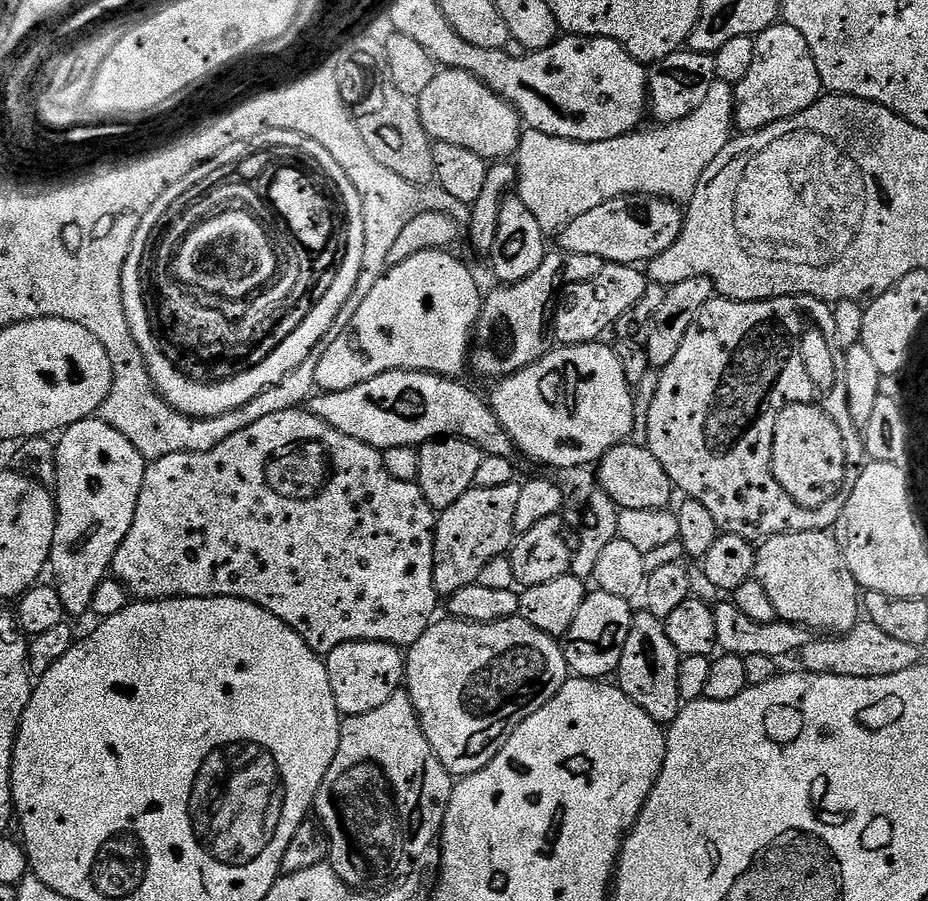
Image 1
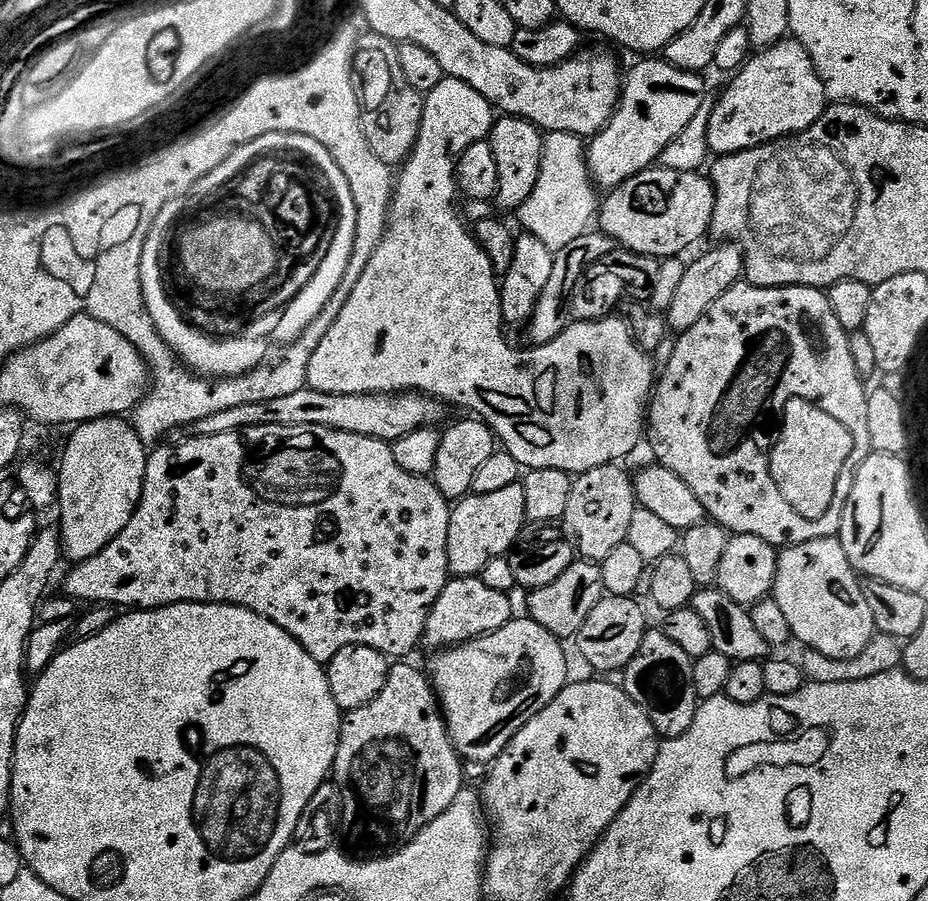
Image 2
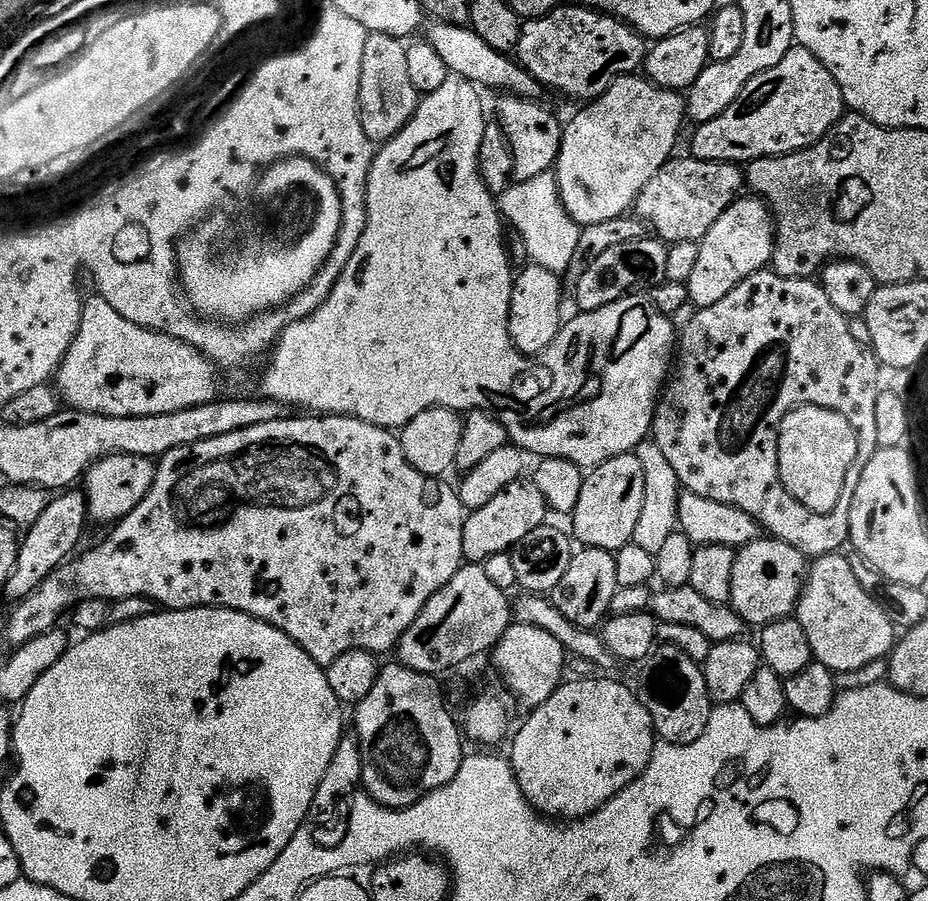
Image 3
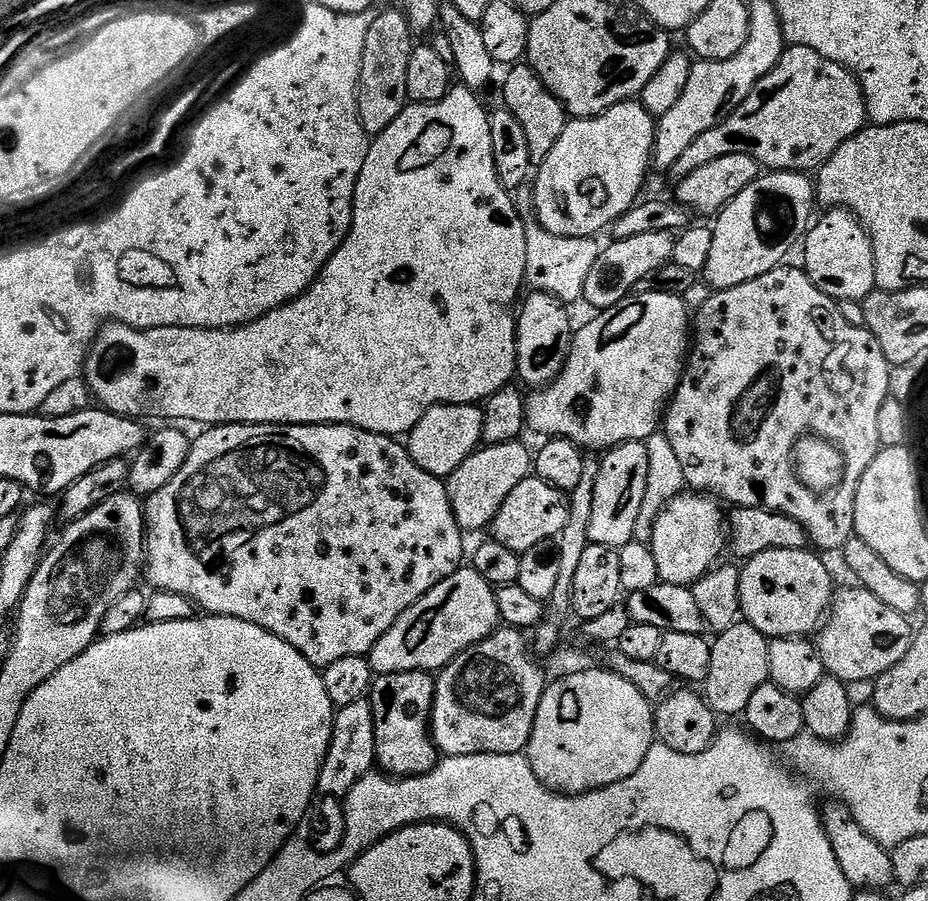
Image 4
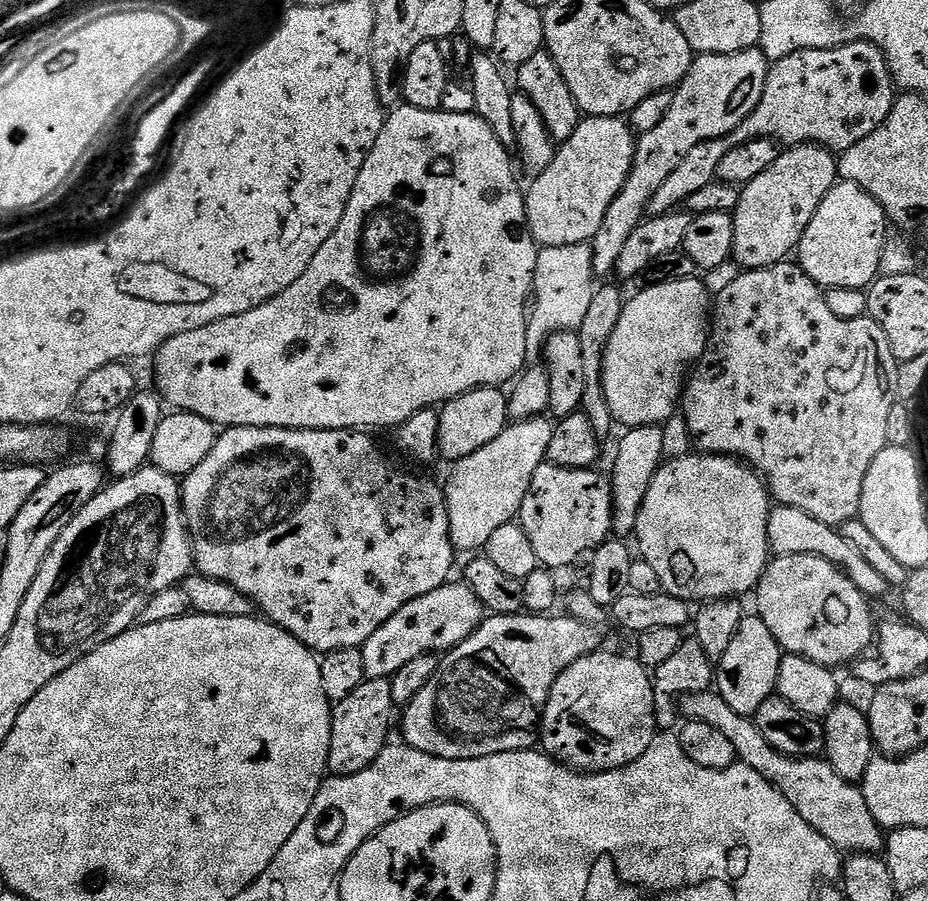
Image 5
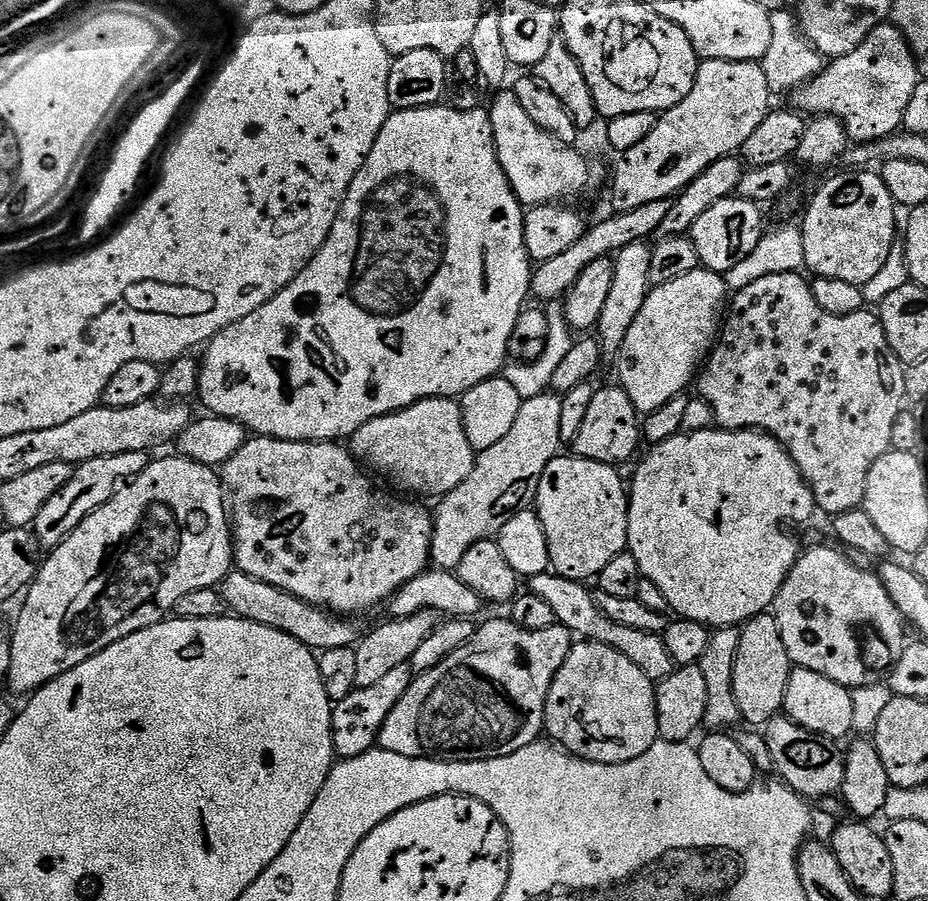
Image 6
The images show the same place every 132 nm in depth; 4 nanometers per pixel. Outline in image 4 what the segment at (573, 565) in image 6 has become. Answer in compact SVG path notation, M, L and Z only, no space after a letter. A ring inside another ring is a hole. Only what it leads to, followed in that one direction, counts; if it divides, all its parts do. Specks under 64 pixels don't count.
M529 478L518 482L518 486L514 486L514 491L510 493L510 498L502 502L502 510L498 510L493 518L490 532L496 540L521 553L559 537L567 524L568 513L569 497L565 493L544 480Z

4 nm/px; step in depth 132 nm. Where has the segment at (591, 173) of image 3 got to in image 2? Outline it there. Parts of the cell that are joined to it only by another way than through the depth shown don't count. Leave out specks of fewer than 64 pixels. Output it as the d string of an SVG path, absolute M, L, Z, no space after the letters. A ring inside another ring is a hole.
M663 58L641 60L644 61L634 65L623 81L620 104L612 121L591 137L586 148L593 181L604 190L614 189L653 167L663 157L666 146L694 122L694 114L706 103L705 77L701 73L687 72Z

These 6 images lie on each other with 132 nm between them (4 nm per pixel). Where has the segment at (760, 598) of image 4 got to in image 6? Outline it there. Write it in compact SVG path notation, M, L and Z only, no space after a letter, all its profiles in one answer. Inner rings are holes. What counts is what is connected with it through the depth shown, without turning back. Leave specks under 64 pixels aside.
M839 547L836 548L801 551L786 582L782 582L782 590L778 590L774 615L778 630L782 630L782 642L786 642L788 657L795 667L814 670L851 690L858 686L879 684L886 674L891 673L906 643L906 621L894 604L894 598L886 594L886 586L882 586L879 575L875 571L867 572L859 568L854 561L843 556L845 553Z

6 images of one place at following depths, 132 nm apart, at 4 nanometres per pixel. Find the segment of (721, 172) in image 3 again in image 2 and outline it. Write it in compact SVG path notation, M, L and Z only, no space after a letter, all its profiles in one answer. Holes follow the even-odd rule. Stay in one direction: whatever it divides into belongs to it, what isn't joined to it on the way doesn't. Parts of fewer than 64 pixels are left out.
M653 166L622 182L603 197L598 208L598 228L616 241L621 249L629 248L637 257L676 258L709 235L716 205L711 179L700 172L679 172Z

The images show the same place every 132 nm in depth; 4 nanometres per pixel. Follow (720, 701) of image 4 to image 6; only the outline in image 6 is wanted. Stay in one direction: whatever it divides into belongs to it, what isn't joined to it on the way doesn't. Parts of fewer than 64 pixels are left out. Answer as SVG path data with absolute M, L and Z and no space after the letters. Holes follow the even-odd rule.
M775 615L756 616L740 628L738 658L734 658L734 698L738 698L740 719L745 725L763 726L775 716L781 715L786 698L786 682L790 682L793 667L786 650L786 642L782 642L782 630L778 630Z

